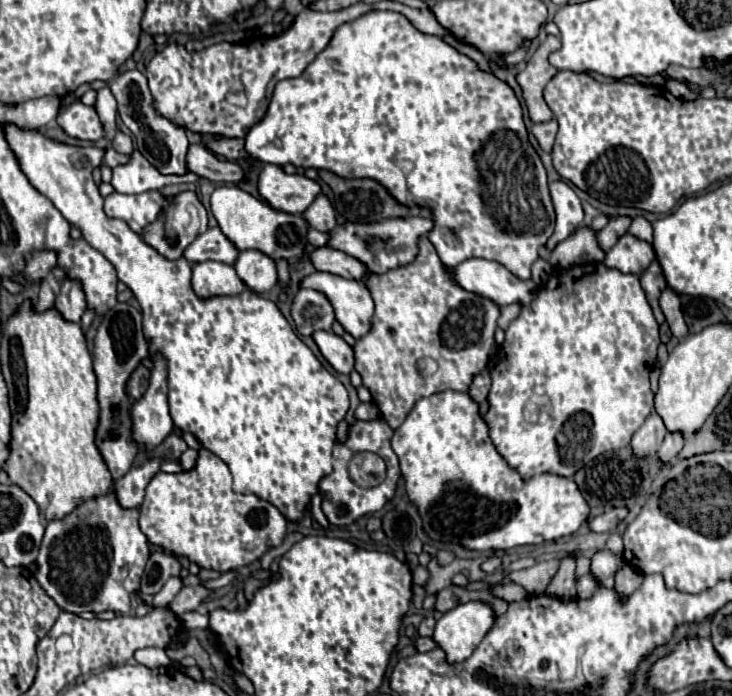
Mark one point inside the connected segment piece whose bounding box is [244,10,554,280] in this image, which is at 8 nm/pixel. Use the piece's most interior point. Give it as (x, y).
(383, 100)

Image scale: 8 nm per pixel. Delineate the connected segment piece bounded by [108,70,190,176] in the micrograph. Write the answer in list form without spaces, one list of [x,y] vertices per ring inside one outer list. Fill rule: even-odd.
[[[128,70],[124,74],[118,74],[108,86],[110,86],[110,90],[112,90],[112,94],[114,94],[116,102],[118,102],[120,120],[124,122],[124,126],[136,138],[138,152],[154,168],[158,168],[158,172],[164,174],[164,176],[168,176],[168,174],[178,174],[178,176],[188,174],[186,148],[190,146],[190,142],[186,138],[186,130],[180,128],[180,126],[174,126],[170,120],[156,114],[156,110],[152,108],[152,94],[148,90],[146,76],[142,72],[138,72],[138,70]]]

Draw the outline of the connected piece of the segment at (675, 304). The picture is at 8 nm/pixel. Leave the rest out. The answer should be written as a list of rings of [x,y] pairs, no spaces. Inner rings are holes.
[[[664,290],[662,296],[660,296],[660,308],[666,316],[666,322],[672,330],[672,334],[676,338],[682,338],[688,334],[688,328],[684,324],[684,316],[682,316],[682,310],[680,310],[680,300],[678,300],[678,294],[672,292],[672,290]]]

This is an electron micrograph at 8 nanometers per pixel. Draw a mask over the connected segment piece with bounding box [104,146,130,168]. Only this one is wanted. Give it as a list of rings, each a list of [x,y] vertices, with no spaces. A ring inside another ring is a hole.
[[[106,148],[106,156],[104,156],[104,164],[106,166],[110,166],[110,168],[114,168],[114,166],[120,166],[120,164],[126,164],[130,160],[130,156],[122,156],[122,154],[118,154],[114,148]]]

